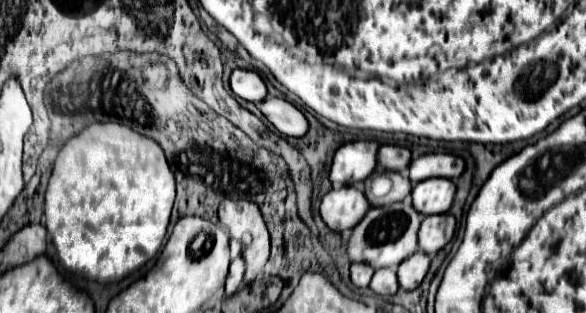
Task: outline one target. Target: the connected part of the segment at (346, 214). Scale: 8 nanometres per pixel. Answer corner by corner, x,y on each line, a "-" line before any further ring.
355,187
331,189
321,201
321,219
331,231
341,233
353,229
365,217
367,209
369,201
363,191

